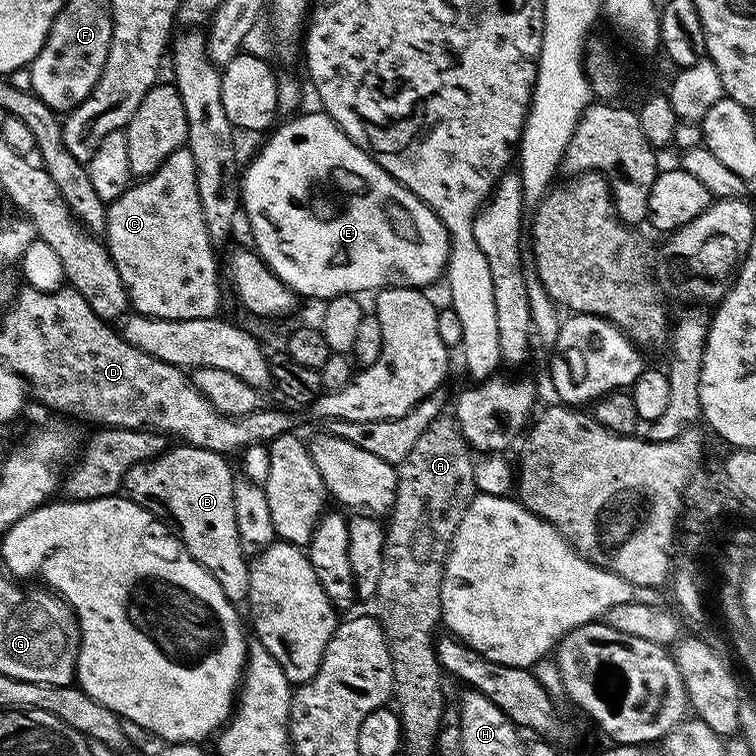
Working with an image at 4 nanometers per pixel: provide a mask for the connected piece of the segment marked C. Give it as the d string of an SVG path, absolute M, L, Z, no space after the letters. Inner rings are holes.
M187 146L174 150L166 162L154 174L137 179L121 196L108 204L108 221L104 227L106 247L122 282L128 291L131 307L141 316L153 316L163 320L193 320L194 318L210 318L217 315L220 308L220 272L216 269L216 256L210 234L206 230L206 218L202 218L202 202L198 198L198 174L194 166L194 154L190 154Z

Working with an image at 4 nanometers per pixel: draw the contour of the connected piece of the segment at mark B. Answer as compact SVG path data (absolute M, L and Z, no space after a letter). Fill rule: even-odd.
M169 447L153 460L144 460L133 466L124 479L123 495L157 518L168 518L168 515L172 515L171 523L174 528L176 523L175 531L184 543L184 549L215 578L218 586L222 586L222 594L226 594L232 604L243 605L250 594L250 560L242 546L242 538L238 538L238 525L234 519L232 468L224 461L227 459L221 453L205 448L179 447Z

